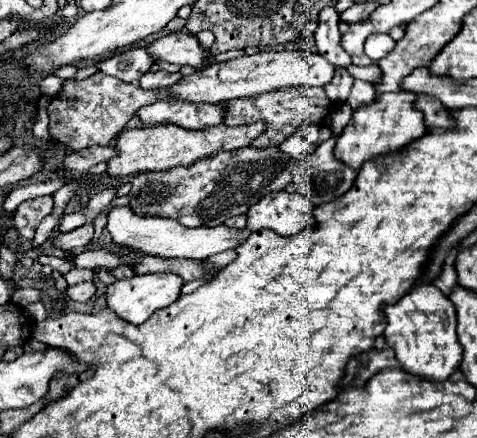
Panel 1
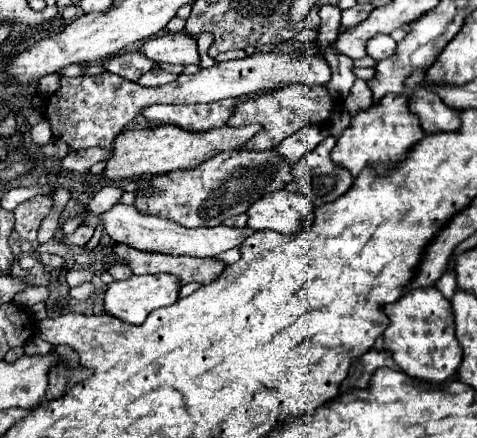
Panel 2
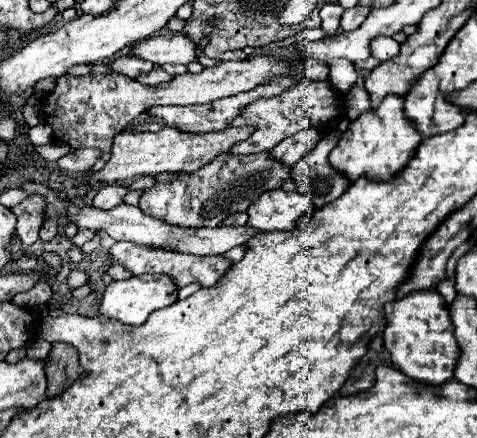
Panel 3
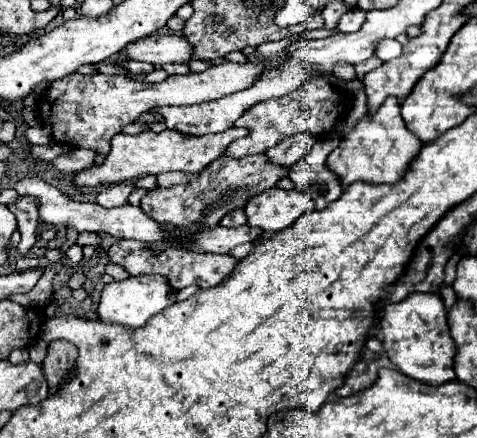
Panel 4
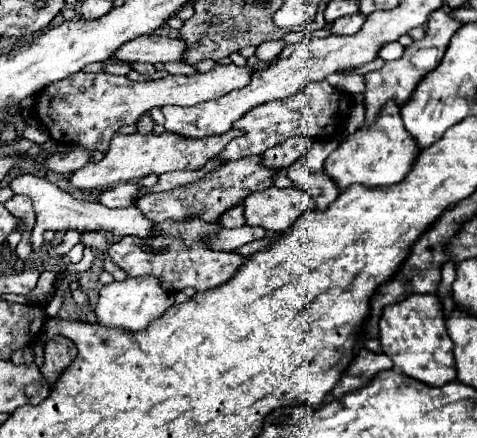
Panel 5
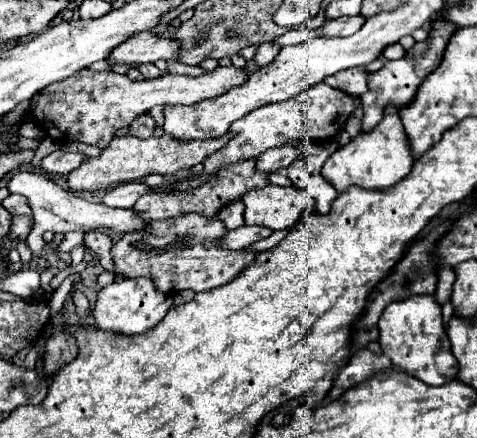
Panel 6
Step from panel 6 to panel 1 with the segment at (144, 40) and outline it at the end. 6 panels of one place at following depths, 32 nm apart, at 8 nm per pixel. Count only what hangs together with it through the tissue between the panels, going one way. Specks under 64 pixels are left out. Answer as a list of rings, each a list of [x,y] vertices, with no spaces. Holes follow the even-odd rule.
[[[172,32],[166,34],[150,44],[146,44],[146,52],[154,58],[154,60],[166,60],[170,64],[180,64],[180,66],[196,66],[202,68],[204,58],[210,56],[208,52],[204,52],[198,46],[196,36],[188,34],[188,32]]]

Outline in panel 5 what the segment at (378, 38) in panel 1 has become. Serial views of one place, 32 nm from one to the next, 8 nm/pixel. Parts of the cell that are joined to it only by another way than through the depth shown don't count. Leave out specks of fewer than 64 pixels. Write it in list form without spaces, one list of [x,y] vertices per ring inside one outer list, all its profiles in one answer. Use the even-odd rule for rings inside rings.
[[[400,42],[384,44],[384,48],[380,50],[380,58],[382,60],[394,60],[394,58],[400,58],[402,54],[404,54],[404,48],[400,46]]]

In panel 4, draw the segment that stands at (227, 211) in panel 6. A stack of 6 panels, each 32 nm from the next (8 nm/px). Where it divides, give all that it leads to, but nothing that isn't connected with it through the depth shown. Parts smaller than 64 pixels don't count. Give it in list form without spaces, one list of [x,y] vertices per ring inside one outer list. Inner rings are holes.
[[[234,210],[234,212],[228,212],[228,214],[220,220],[220,224],[226,228],[234,228],[242,226],[242,224],[246,224],[246,215],[244,210]]]

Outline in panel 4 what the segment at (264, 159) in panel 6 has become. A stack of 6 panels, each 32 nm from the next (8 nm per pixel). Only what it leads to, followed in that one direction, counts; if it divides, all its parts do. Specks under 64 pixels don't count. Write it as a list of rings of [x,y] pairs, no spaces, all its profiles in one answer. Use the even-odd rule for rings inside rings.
[[[300,134],[300,136],[292,136],[288,140],[284,140],[280,146],[274,146],[272,150],[266,152],[268,162],[276,164],[276,166],[292,166],[296,160],[300,160],[308,148],[314,144],[314,136],[308,134]]]

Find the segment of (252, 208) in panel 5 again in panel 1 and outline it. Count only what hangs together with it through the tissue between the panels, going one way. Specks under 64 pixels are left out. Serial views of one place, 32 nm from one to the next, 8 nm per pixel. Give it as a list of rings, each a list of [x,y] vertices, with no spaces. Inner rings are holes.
[[[286,190],[270,192],[262,196],[250,210],[248,216],[248,230],[274,230],[284,236],[298,234],[304,228],[314,226],[314,208],[310,200],[302,194],[290,194]]]

